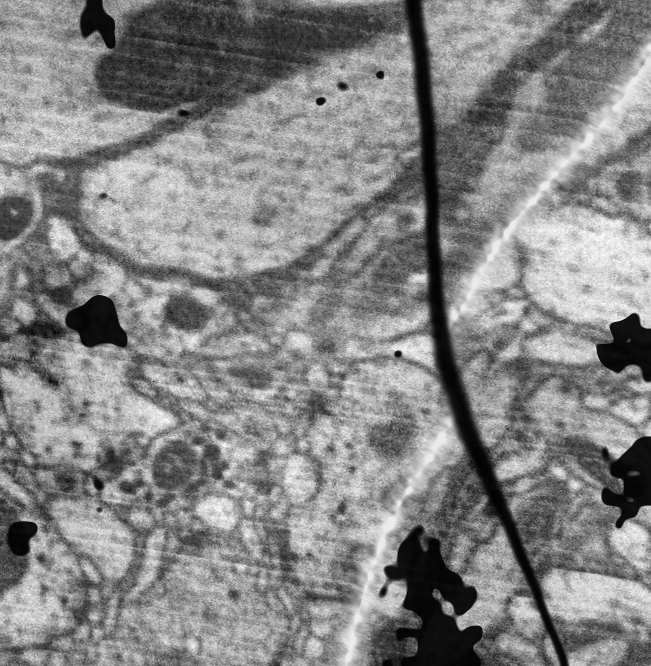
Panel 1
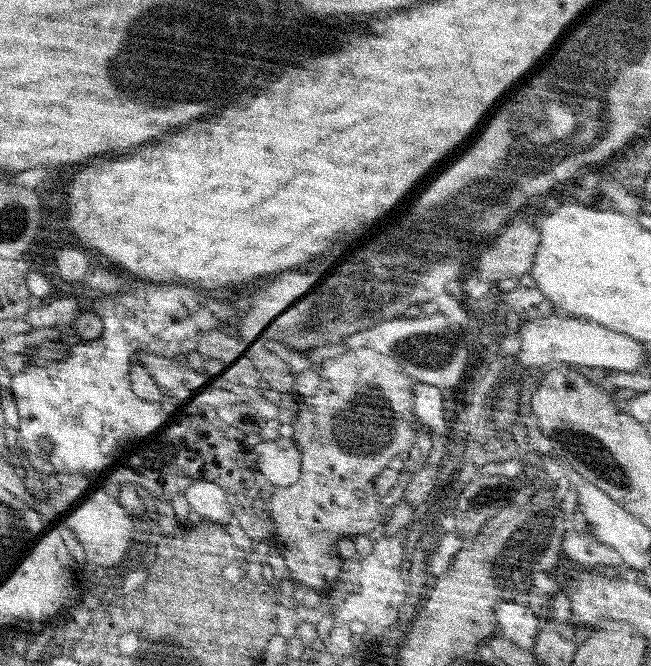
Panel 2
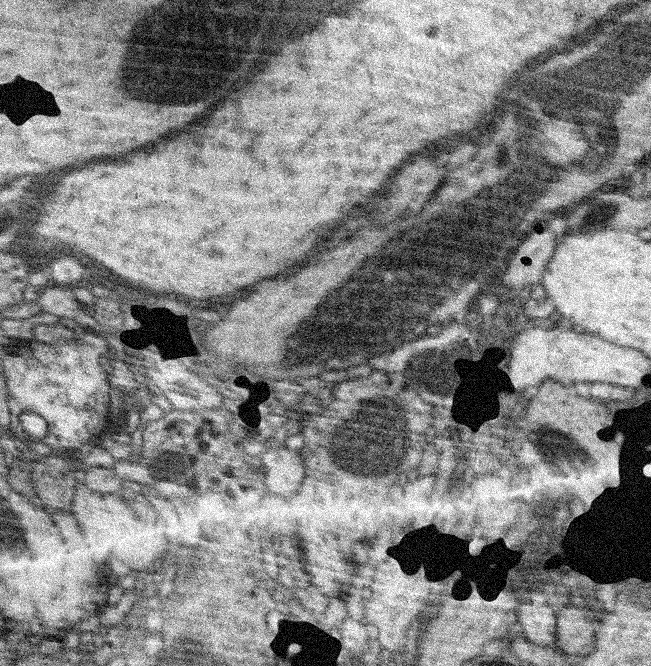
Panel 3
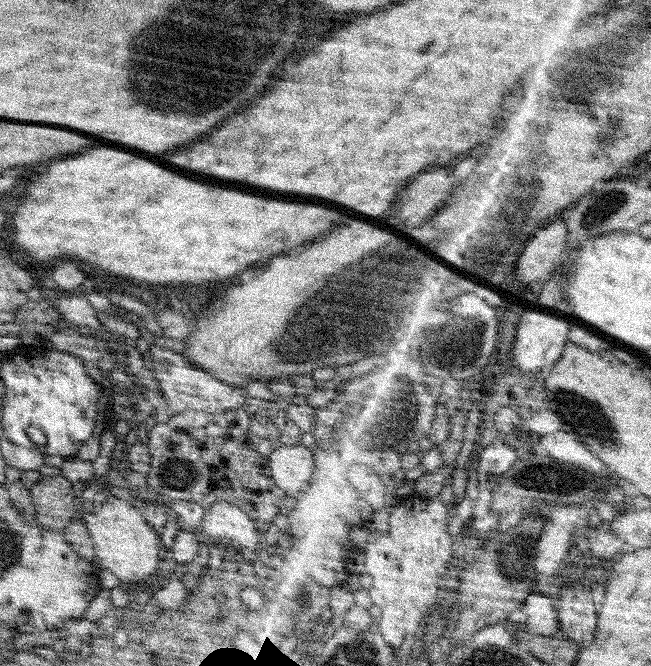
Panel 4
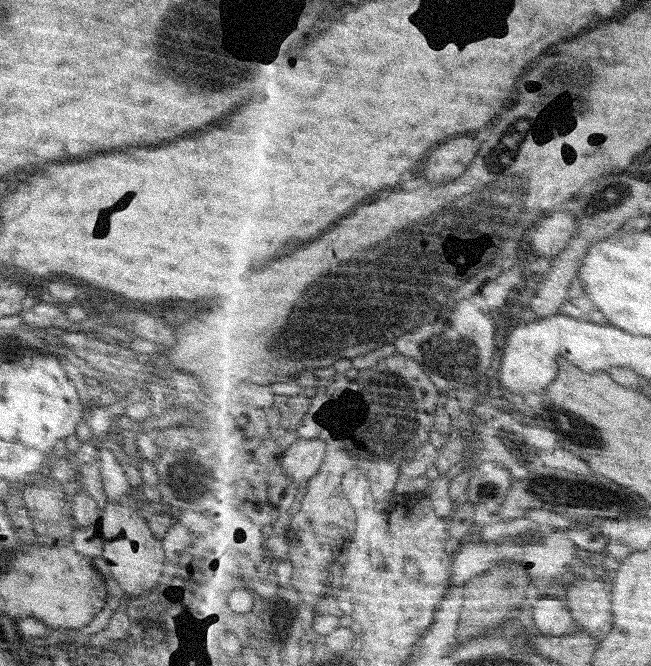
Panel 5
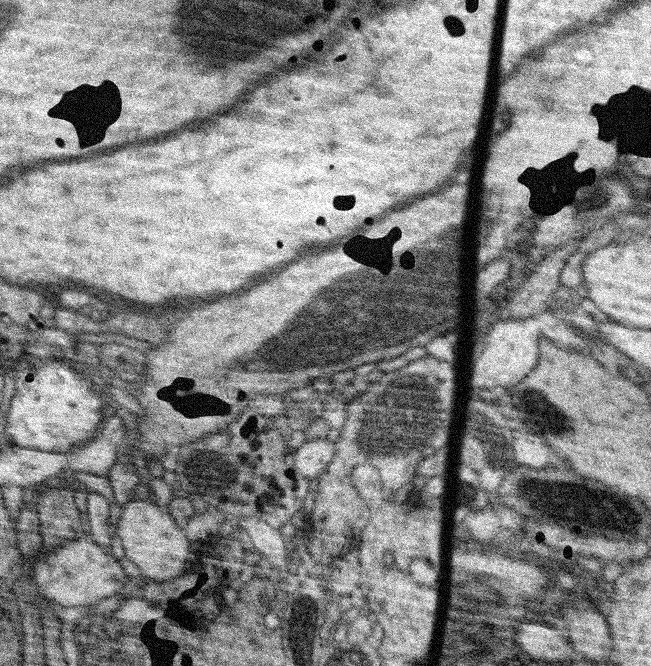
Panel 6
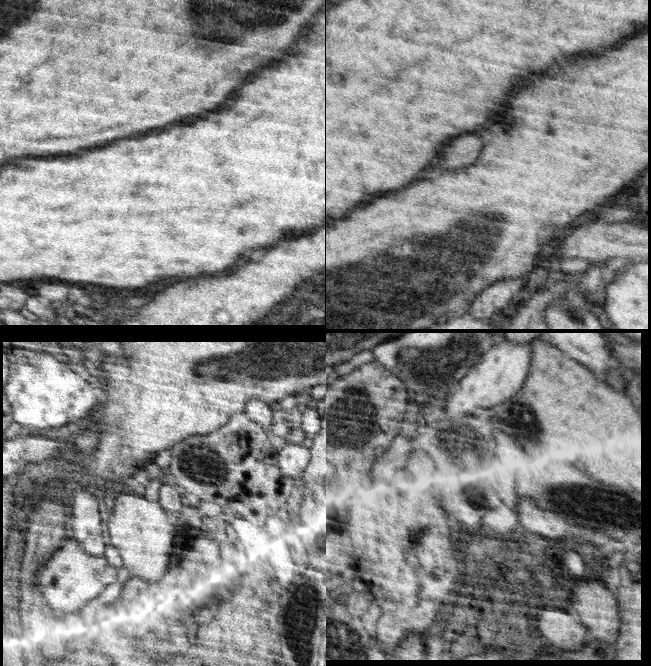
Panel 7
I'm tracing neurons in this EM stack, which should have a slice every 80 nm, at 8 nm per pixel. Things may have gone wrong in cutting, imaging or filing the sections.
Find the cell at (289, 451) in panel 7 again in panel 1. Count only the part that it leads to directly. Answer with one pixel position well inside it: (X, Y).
(296, 472)

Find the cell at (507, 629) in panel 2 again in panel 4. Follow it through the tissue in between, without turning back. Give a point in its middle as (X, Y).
(542, 619)

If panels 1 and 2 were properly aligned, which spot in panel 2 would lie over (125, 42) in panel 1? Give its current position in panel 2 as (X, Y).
(124, 42)

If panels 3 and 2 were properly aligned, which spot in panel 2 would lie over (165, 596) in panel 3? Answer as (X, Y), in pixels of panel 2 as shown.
(144, 596)

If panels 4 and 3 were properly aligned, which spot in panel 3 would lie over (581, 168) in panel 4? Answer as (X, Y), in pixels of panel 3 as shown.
(575, 179)

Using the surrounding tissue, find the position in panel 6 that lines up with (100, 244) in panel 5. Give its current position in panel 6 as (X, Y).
(108, 240)

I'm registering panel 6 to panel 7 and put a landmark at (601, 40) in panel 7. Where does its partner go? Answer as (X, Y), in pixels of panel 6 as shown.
(598, 18)

